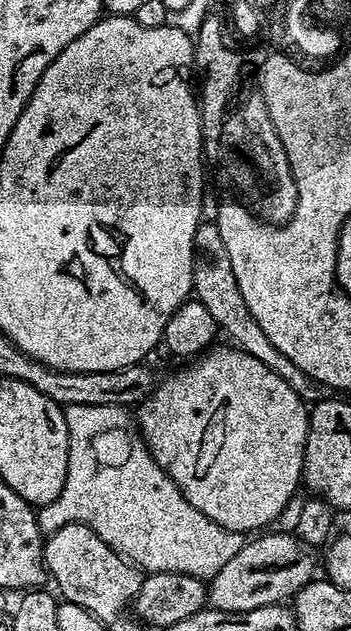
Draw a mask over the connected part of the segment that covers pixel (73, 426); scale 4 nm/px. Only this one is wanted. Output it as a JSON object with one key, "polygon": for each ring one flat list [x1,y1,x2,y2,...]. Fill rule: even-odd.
{"polygon":[[65,405,68,422,68,474,64,490,51,504,37,509,38,525,43,534,60,530,65,524,83,524,98,535,108,547,129,560,143,573,175,572,205,581,214,576,238,553,244,543,243,533,226,532,212,522,192,502,180,494,176,482,164,474,142,441,135,417,129,407]]}

